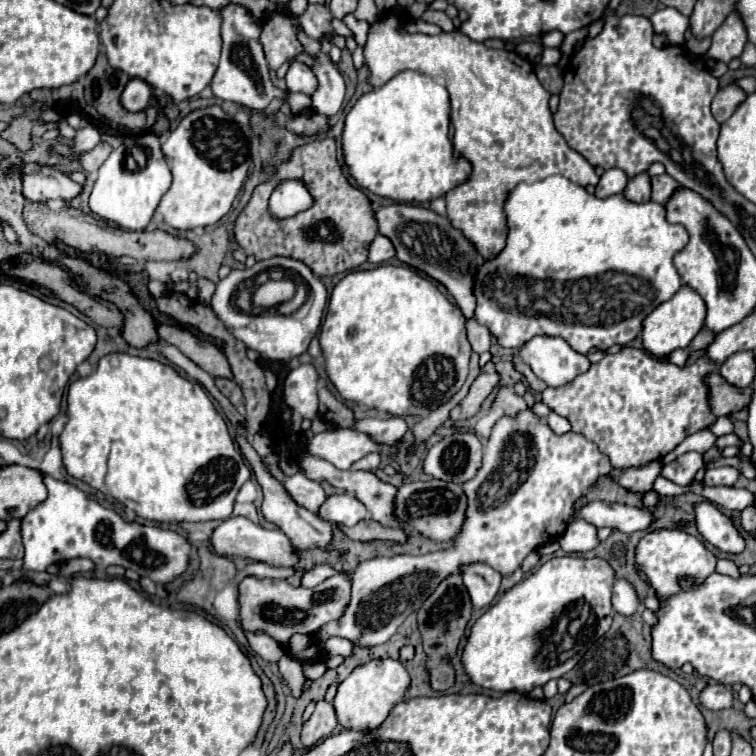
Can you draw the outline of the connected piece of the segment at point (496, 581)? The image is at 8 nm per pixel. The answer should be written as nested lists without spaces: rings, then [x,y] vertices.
[[[472,562],[472,564],[460,566],[460,576],[464,580],[464,586],[470,594],[474,608],[480,610],[494,602],[500,590],[500,580],[502,580],[500,572],[496,572],[484,562]]]

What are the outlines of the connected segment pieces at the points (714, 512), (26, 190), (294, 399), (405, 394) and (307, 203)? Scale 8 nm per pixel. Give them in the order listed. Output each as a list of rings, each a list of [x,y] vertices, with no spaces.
[[[710,502],[696,506],[696,528],[712,546],[724,554],[740,554],[746,548],[746,540],[740,536],[732,520]]]
[[[22,162],[20,168],[20,184],[22,196],[32,202],[42,202],[48,198],[68,200],[80,194],[82,186],[72,182],[66,174],[58,172],[52,166],[38,164],[38,162]]]
[[[300,364],[284,380],[284,400],[302,418],[314,420],[318,416],[318,374],[312,364]]]
[[[382,264],[374,270],[352,270],[348,272],[332,290],[330,294],[330,302],[328,302],[328,312],[326,318],[320,326],[320,348],[324,354],[324,368],[328,378],[332,380],[332,384],[336,386],[338,394],[348,400],[348,402],[356,402],[356,404],[364,404],[368,408],[374,410],[386,410],[394,416],[428,416],[432,410],[436,410],[438,406],[442,406],[444,402],[448,402],[464,384],[466,376],[468,376],[468,362],[470,362],[470,344],[466,338],[466,328],[464,328],[464,314],[452,304],[448,302],[448,298],[444,295],[432,282],[430,278],[424,278],[422,274],[418,274],[416,270],[408,268],[408,266],[394,266],[394,264]]]
[[[282,180],[270,194],[268,212],[274,220],[284,220],[306,212],[308,208],[312,208],[312,204],[314,196],[310,194],[304,180]]]

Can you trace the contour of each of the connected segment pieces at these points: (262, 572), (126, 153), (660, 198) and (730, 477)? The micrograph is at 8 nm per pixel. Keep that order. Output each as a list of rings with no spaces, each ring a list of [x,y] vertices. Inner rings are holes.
[[[252,562],[247,565],[238,575],[235,582],[236,597],[238,597],[238,585],[248,575],[258,576],[259,578],[287,578],[293,575],[294,568],[274,568],[263,562]]]
[[[144,132],[136,138],[126,138],[100,166],[90,194],[90,210],[122,230],[144,230],[162,194],[170,188],[170,182],[172,174],[160,150],[158,136],[154,132]]]
[[[662,174],[662,176],[652,176],[652,200],[658,204],[666,204],[672,194],[676,192],[678,184],[672,176]]]
[[[724,466],[724,468],[710,468],[702,480],[702,486],[734,486],[738,478],[738,470]]]

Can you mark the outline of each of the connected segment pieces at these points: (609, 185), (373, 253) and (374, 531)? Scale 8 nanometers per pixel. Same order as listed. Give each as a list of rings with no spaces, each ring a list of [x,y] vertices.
[[[610,168],[602,174],[598,186],[596,186],[596,196],[598,198],[608,198],[608,196],[614,196],[614,194],[620,194],[624,190],[628,182],[628,176],[624,170],[620,168]]]
[[[378,234],[374,238],[374,242],[370,244],[370,256],[368,256],[368,260],[374,262],[374,264],[382,264],[382,262],[388,262],[394,256],[396,256],[396,250],[394,250],[392,242],[388,240],[388,236]]]
[[[362,520],[356,526],[338,526],[338,530],[342,530],[348,538],[352,540],[392,540],[392,542],[404,542],[406,540],[406,532],[402,528],[384,528],[380,524],[376,524],[374,520]]]

